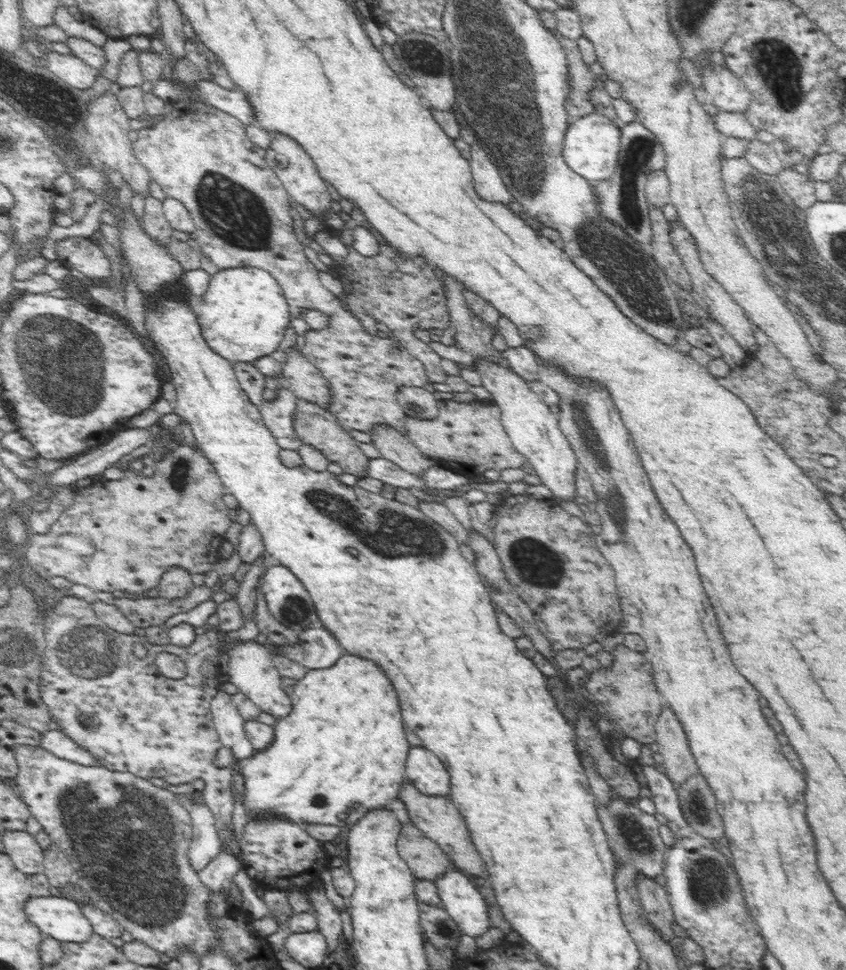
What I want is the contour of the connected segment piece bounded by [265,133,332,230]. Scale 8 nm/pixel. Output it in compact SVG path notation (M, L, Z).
M280 133L271 134L270 146L265 153L268 155L270 168L277 174L292 201L302 204L308 212L312 212L313 216L324 224L323 230L327 229L324 216L332 206L332 198L328 193L328 184L319 175L318 169L308 153L295 140Z

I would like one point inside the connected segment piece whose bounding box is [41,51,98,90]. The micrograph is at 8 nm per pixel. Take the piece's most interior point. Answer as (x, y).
(73, 71)

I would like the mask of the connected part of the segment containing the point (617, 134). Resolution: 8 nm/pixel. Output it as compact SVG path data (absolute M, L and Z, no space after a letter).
M592 112L581 118L574 118L566 130L562 154L565 163L582 178L596 183L610 178L617 167L621 147L621 130L610 118Z

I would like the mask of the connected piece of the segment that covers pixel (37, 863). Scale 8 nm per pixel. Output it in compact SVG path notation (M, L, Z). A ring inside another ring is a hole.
M5 831L1 841L4 852L20 872L35 875L44 871L44 849L34 836L26 831Z

